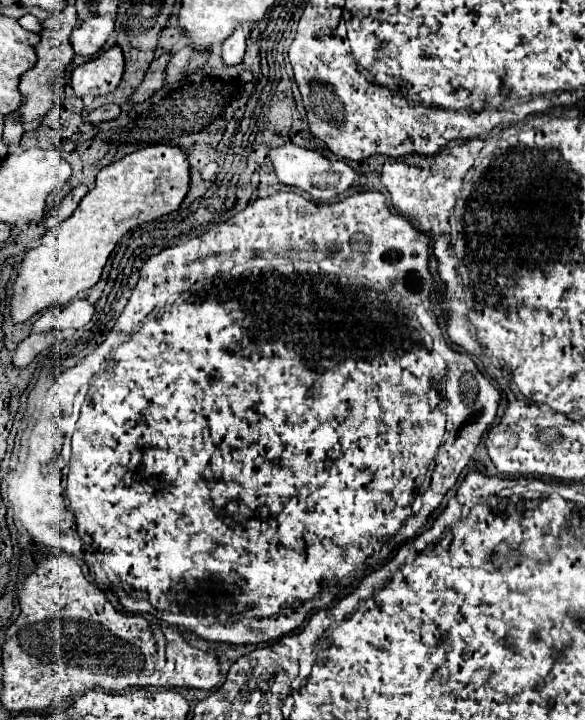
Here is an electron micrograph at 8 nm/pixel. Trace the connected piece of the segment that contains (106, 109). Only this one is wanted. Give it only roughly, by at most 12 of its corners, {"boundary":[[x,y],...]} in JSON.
{"boundary":[[116,104],[92,110],[88,114],[90,122],[114,120],[120,116],[120,106]]}

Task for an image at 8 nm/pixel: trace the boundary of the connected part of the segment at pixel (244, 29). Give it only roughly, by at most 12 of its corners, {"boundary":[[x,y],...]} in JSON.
{"boundary":[[250,24],[238,28],[222,42],[226,66],[242,62]]}

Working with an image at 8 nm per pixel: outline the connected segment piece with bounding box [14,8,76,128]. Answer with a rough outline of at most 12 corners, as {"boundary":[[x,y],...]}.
{"boundary":[[76,10],[42,22],[14,118],[34,126],[64,98]]}

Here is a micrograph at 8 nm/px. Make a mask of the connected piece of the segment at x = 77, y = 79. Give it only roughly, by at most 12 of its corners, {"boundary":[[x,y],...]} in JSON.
{"boundary":[[112,46],[72,72],[76,96],[108,94],[124,74],[124,52]]}

